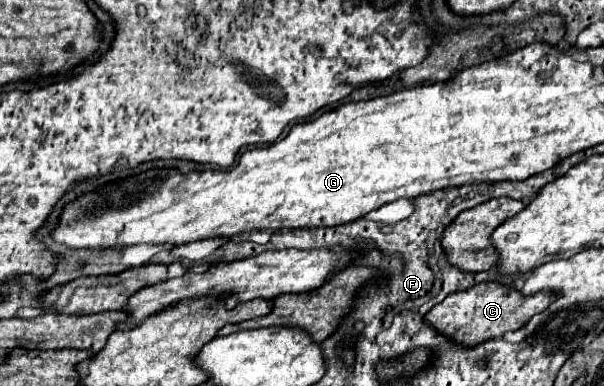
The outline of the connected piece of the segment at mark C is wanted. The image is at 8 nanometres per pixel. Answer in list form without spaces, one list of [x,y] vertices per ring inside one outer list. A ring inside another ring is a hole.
[[[482,282],[472,286],[464,292],[454,292],[446,296],[440,304],[436,304],[426,314],[426,324],[438,330],[438,334],[444,334],[448,340],[454,340],[462,346],[478,346],[492,338],[502,338],[506,332],[518,330],[522,324],[526,324],[534,314],[542,312],[554,296],[550,292],[538,292],[530,298],[522,298],[516,288],[508,288],[500,282]]]

